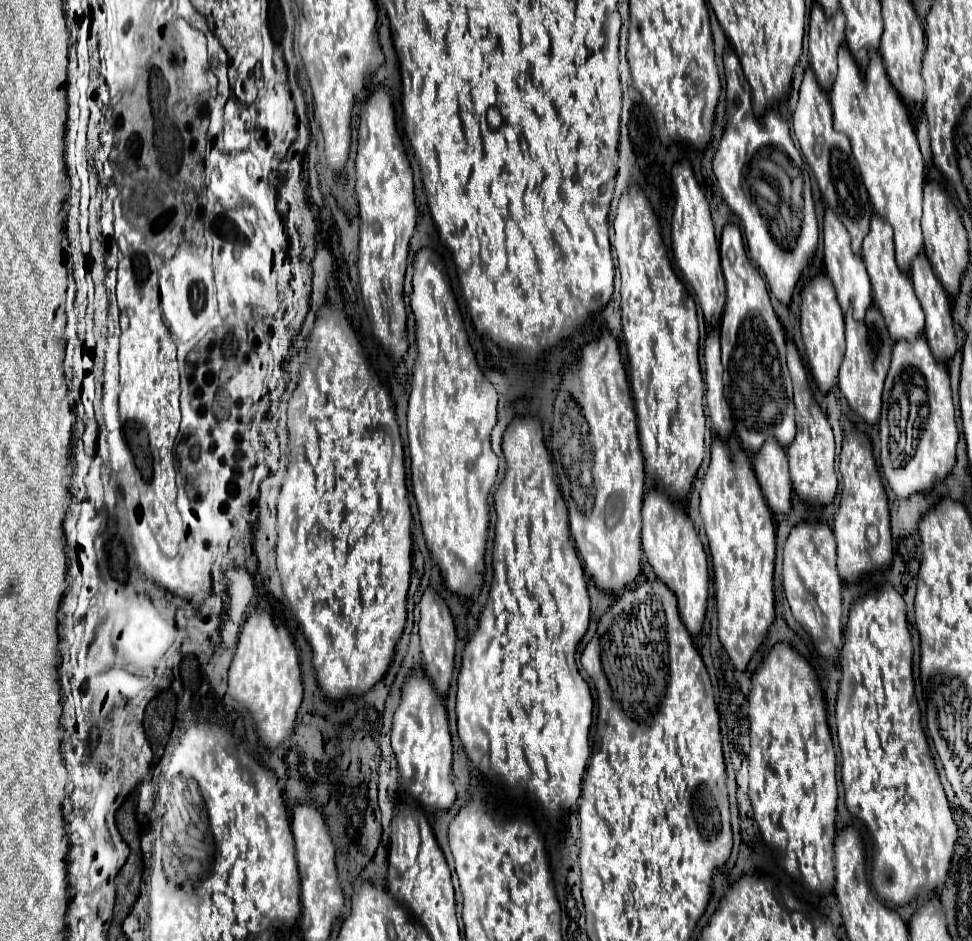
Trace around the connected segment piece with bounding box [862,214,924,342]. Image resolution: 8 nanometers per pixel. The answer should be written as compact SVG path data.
M872 216L870 232L864 238L864 252L862 260L866 264L866 272L870 276L872 284L872 298L874 306L880 310L888 334L892 340L906 340L914 342L924 332L924 312L920 310L920 302L916 302L916 294L912 290L910 278L898 270L894 260L894 238L892 238L892 226L884 222L880 216Z

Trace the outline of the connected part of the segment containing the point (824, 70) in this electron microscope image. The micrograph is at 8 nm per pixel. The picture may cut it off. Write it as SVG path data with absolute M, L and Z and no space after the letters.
M812 6L808 24L810 66L822 90L830 90L836 78L836 52L844 42L844 16L838 12L830 20L824 18L820 6Z

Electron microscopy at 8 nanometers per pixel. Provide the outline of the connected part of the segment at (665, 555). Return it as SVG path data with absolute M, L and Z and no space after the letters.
M650 490L644 498L642 506L642 550L652 566L656 578L664 582L678 598L680 618L690 632L696 636L702 628L706 614L706 598L708 598L708 560L704 546L694 530L694 524L686 516L686 512L672 504L664 492Z

